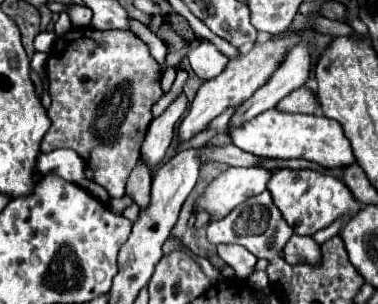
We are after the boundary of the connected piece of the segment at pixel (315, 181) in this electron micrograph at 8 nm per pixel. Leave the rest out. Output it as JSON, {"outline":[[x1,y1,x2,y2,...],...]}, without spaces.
{"outline":[[275,170,267,190,271,196,275,196,275,206,279,206,283,218,287,218,289,226,299,236,313,236,317,230,327,228,337,218,353,218,361,212,361,204,341,180,315,170]]}

